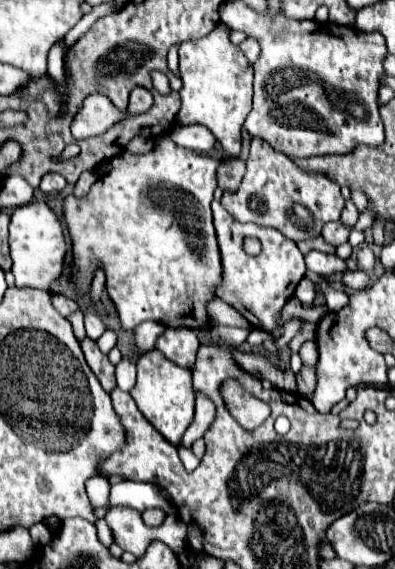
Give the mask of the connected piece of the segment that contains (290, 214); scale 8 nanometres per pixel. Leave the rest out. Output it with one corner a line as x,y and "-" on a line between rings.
264,139
251,140
246,167
248,169
238,191
224,191
222,195
222,207
234,219
278,227
288,239
296,243
318,237
324,223
340,219
340,213
344,209
340,187
324,175
310,175
300,171
286,155
274,151

